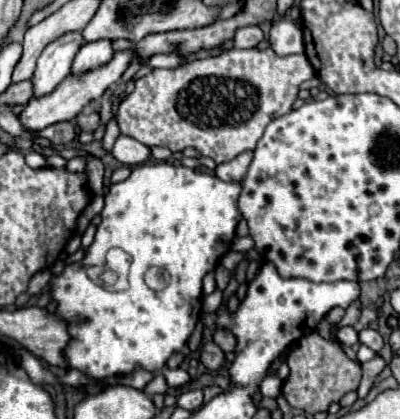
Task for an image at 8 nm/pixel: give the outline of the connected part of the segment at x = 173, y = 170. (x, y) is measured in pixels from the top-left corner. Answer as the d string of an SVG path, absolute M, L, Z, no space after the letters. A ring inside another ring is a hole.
M168 162L138 166L124 182L110 186L102 210L102 222L98 224L96 238L86 250L84 260L66 264L64 270L50 282L50 298L56 302L56 316L66 322L70 334L70 342L62 352L68 370L80 370L96 382L132 374L138 366L148 372L160 372L166 366L166 360L186 346L202 310L202 280L208 272L216 270L218 260L230 250L236 226L242 218L236 208L238 194L238 182L222 182L218 176ZM114 246L132 256L128 274L130 286L122 292L108 290L88 276L88 268L106 264L104 254ZM152 266L166 270L170 276L170 282L160 292L148 288L144 282L144 274Z

